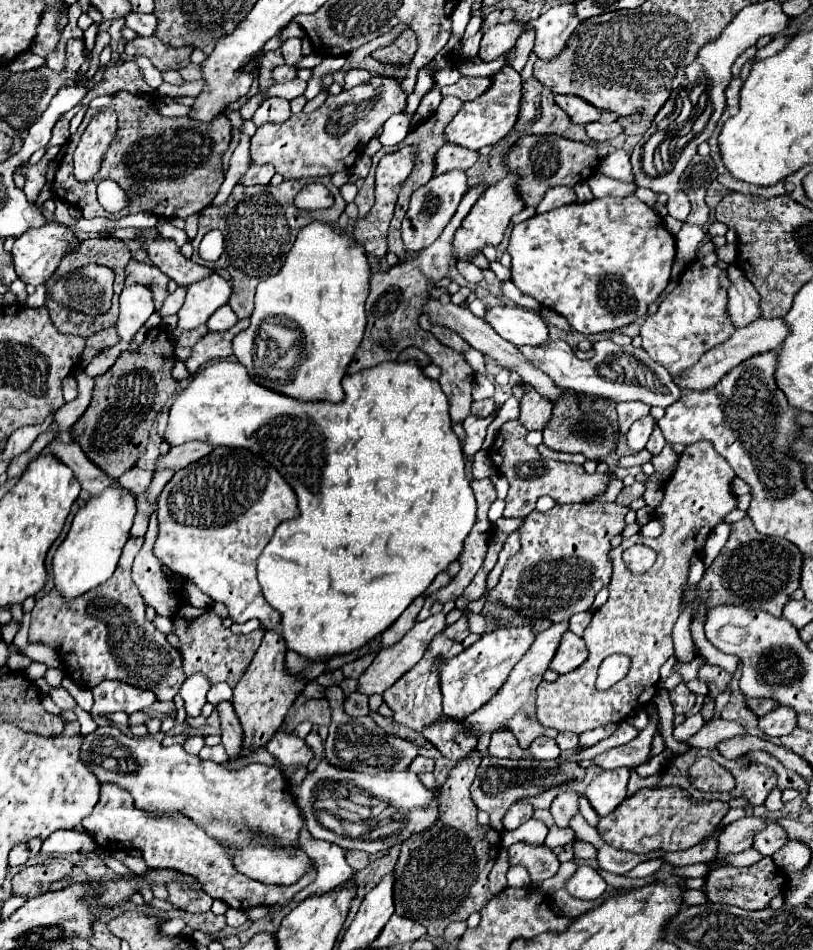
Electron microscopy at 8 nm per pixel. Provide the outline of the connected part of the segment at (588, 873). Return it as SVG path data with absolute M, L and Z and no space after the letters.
M579 865L577 873L567 881L565 887L573 897L593 901L593 899L597 899L597 897L601 897L605 893L607 883L589 865Z

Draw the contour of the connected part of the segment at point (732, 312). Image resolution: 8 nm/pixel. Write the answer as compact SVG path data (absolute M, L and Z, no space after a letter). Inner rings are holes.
M729 265L727 277L731 287L727 289L727 315L735 327L745 327L747 323L759 319L759 293L743 277L743 271L735 265Z

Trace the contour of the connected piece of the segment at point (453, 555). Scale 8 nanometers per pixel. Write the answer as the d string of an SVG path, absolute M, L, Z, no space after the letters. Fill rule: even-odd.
M219 361L219 363L207 365L205 369L201 369L191 379L191 383L175 397L171 411L169 411L169 423L163 435L163 441L167 441L171 447L197 439L197 441L207 441L213 447L221 447L221 445L243 447L243 449L251 449L257 453L257 451L263 451L267 445L267 461L275 465L275 469L279 469L279 473L297 493L299 517L291 521L283 521L277 527L275 535L271 537L271 541L267 543L267 547L257 559L257 579L263 589L263 597L281 615L281 637L285 639L287 649L299 653L301 657L309 661L327 661L329 657L357 651L359 647L367 645L377 635L381 635L385 629L389 629L399 619L399 615L413 603L413 599L419 597L439 573L447 571L449 563L459 559L463 551L463 541L467 533L471 531L475 523L475 513L477 513L475 495L465 475L465 457L463 457L461 441L451 429L451 419L447 413L447 397L441 391L437 381L427 379L421 373L421 367L417 363L385 361L383 365L363 369L353 375L345 375L343 391L345 391L345 401L341 401L339 405L327 405L327 403L303 405L295 399L283 397L281 393L269 391L253 383L241 363Z

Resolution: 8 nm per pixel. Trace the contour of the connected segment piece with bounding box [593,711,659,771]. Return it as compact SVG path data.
M654 711L649 717L649 725L637 735L637 739L633 739L627 745L621 747L613 747L601 755L597 755L593 759L593 765L611 771L617 767L637 767L645 761L649 761L649 751L651 751L652 741L656 733L656 724L659 720L658 712Z

